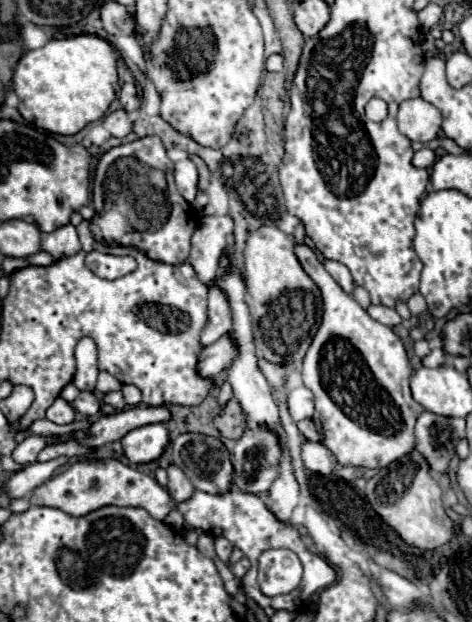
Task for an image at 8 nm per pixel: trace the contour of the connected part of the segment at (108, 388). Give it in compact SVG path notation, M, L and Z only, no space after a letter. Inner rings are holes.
M100 372L98 374L98 382L96 382L96 392L100 394L106 394L106 392L112 392L112 390L120 390L122 384L108 372Z

